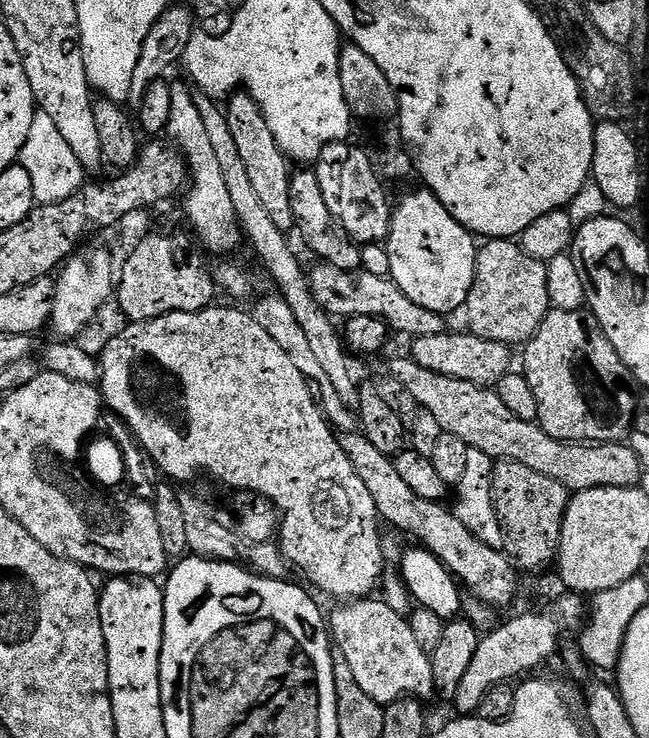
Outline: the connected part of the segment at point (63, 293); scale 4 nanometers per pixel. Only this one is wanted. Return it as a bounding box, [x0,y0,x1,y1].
[49,246,116,342]

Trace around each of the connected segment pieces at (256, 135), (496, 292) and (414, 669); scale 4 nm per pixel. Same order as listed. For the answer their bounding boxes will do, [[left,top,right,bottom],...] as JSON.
[[226,94,296,229],[466,239,552,346],[330,598,436,706]]

